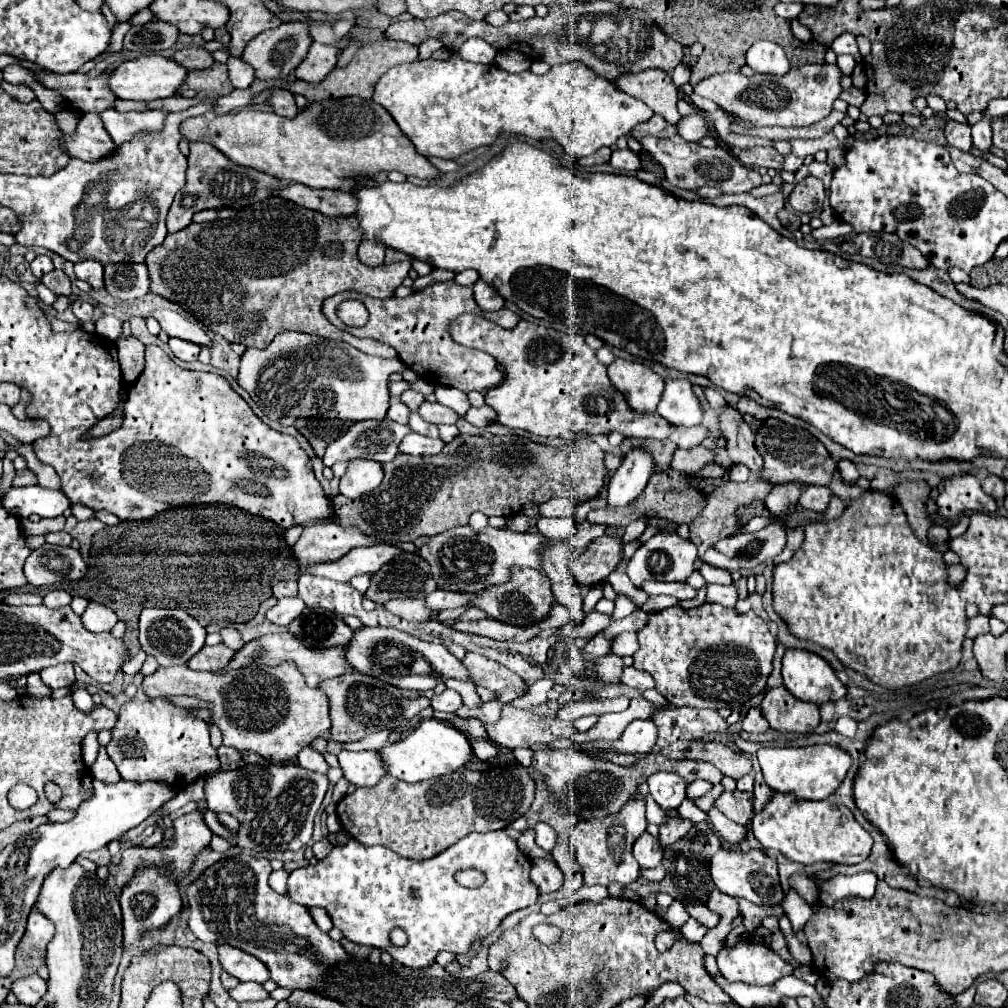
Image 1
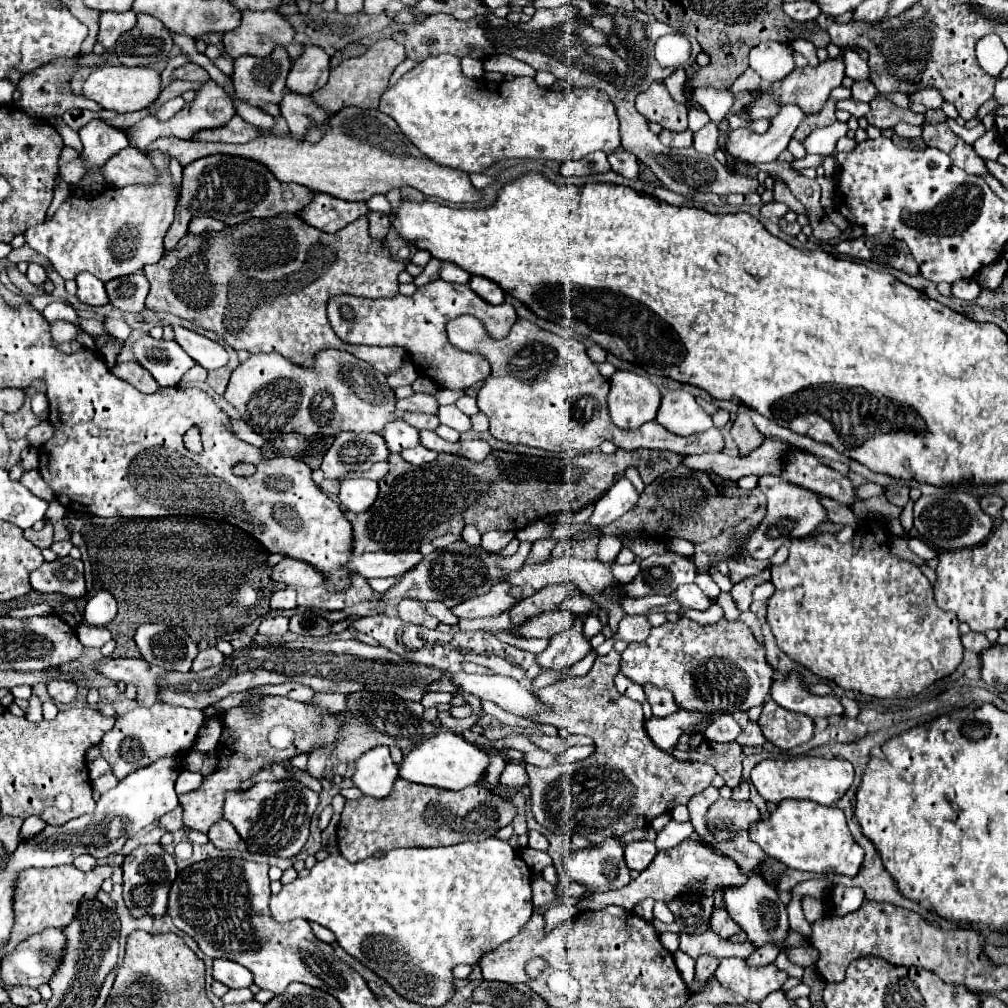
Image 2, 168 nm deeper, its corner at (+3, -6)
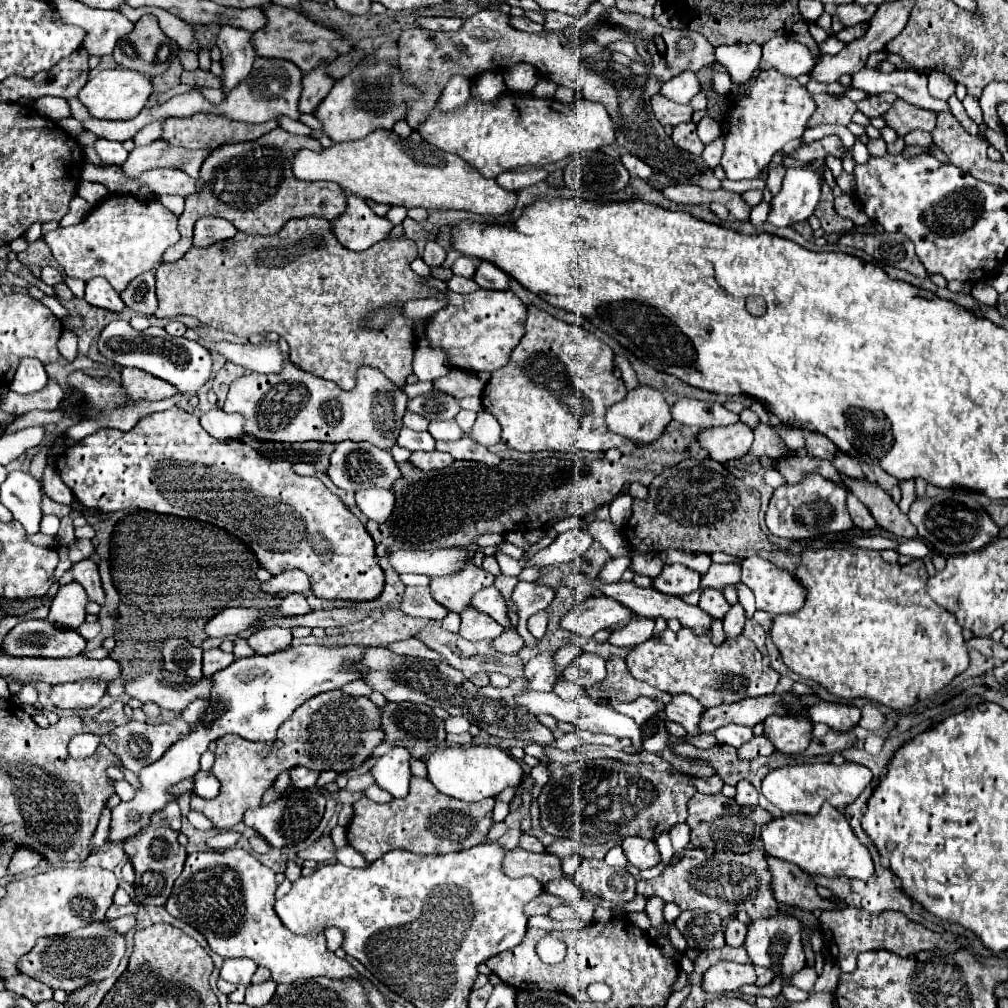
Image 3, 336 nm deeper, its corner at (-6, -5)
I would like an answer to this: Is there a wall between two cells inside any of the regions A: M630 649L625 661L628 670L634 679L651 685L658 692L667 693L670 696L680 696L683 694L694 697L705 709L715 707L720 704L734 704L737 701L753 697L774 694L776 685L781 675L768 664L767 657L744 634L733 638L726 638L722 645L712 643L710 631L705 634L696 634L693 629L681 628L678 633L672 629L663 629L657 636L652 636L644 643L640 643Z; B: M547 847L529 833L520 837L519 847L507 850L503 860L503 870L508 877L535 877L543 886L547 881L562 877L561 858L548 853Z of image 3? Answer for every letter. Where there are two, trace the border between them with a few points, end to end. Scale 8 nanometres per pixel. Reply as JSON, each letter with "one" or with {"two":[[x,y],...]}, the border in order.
{"A":"one","B":{"two":[[519,847],[534,852],[546,851]]}}

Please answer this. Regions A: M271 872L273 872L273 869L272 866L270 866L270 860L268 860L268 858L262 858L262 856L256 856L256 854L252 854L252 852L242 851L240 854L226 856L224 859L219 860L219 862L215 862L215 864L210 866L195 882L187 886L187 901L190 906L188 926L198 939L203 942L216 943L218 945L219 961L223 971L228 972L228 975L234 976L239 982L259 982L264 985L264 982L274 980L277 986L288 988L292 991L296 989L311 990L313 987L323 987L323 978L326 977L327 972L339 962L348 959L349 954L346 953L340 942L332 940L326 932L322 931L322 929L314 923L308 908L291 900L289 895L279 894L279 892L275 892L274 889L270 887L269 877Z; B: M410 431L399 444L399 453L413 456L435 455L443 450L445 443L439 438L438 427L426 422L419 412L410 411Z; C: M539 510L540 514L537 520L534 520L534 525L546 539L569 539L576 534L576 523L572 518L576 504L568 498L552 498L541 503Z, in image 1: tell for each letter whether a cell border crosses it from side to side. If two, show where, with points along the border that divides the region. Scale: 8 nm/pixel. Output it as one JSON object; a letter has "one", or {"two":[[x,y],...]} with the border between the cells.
{"A":{"two":[[218,945],[220,943],[228,943],[248,951],[266,966],[271,979]]},"B":{"two":[[411,431],[425,434],[438,437]]},"C":{"two":[[539,517],[555,517],[571,518]]}}

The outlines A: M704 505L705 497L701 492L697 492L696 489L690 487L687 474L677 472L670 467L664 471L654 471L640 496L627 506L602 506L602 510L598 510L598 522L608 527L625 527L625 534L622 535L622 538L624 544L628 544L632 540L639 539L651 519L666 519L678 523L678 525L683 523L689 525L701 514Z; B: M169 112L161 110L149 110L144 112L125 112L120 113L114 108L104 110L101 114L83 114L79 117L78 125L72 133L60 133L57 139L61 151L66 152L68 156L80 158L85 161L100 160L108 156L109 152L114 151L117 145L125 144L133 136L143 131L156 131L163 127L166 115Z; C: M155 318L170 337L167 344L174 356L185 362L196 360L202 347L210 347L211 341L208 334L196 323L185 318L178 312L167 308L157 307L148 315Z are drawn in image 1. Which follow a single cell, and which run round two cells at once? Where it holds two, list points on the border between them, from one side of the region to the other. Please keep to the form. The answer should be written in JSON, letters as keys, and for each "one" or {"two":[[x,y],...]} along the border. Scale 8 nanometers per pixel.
{"A":{"two":[[652,518],[644,514],[632,520],[625,527]]},"B":{"two":[[99,114],[104,129],[117,144]]},"C":{"two":[[170,337],[180,337],[197,343],[201,347]]}}

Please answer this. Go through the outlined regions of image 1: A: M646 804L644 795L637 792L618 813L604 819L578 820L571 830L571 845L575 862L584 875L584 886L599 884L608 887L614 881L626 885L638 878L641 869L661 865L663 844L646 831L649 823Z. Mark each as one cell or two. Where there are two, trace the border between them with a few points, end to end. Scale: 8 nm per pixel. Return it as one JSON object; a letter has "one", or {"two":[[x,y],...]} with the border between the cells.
{"A":{"two":[[646,832],[632,845],[633,857],[641,868]]}}

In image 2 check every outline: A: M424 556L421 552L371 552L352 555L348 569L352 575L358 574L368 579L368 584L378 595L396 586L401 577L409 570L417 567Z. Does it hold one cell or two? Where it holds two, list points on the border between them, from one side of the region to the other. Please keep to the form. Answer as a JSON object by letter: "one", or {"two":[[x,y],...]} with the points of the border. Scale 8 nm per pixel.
{"A":{"two":[[400,577],[385,576],[368,579]]}}

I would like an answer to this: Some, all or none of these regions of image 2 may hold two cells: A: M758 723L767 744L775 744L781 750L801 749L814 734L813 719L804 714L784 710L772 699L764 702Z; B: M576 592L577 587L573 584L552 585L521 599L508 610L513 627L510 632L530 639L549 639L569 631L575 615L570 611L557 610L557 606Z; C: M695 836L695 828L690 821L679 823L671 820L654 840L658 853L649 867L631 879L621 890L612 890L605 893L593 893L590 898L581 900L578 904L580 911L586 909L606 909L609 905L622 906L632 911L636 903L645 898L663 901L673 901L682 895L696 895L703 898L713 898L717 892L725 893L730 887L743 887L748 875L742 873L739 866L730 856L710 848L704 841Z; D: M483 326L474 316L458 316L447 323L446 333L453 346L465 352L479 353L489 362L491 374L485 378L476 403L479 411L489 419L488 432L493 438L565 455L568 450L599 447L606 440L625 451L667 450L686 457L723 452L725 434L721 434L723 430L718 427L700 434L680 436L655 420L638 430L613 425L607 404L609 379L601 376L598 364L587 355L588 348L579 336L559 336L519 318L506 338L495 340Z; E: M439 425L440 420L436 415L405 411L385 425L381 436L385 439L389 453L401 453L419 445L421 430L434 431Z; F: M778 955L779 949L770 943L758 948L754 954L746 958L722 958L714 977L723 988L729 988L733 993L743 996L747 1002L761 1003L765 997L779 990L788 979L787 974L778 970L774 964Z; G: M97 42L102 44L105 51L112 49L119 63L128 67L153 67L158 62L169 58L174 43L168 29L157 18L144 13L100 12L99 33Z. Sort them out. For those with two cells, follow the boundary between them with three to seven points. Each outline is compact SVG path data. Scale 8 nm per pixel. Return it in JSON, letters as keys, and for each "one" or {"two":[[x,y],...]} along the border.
{"A":"one","B":{"two":[[556,609],[536,614],[513,628]]},"C":{"two":[[692,837],[687,837],[671,847],[658,851]]},"D":"one","E":{"two":[[398,414],[410,425],[420,430]]},"F":{"two":[[744,958],[744,961],[750,966],[773,964]]},"G":{"two":[[137,14],[134,26],[125,31],[114,42],[112,48]]}}

